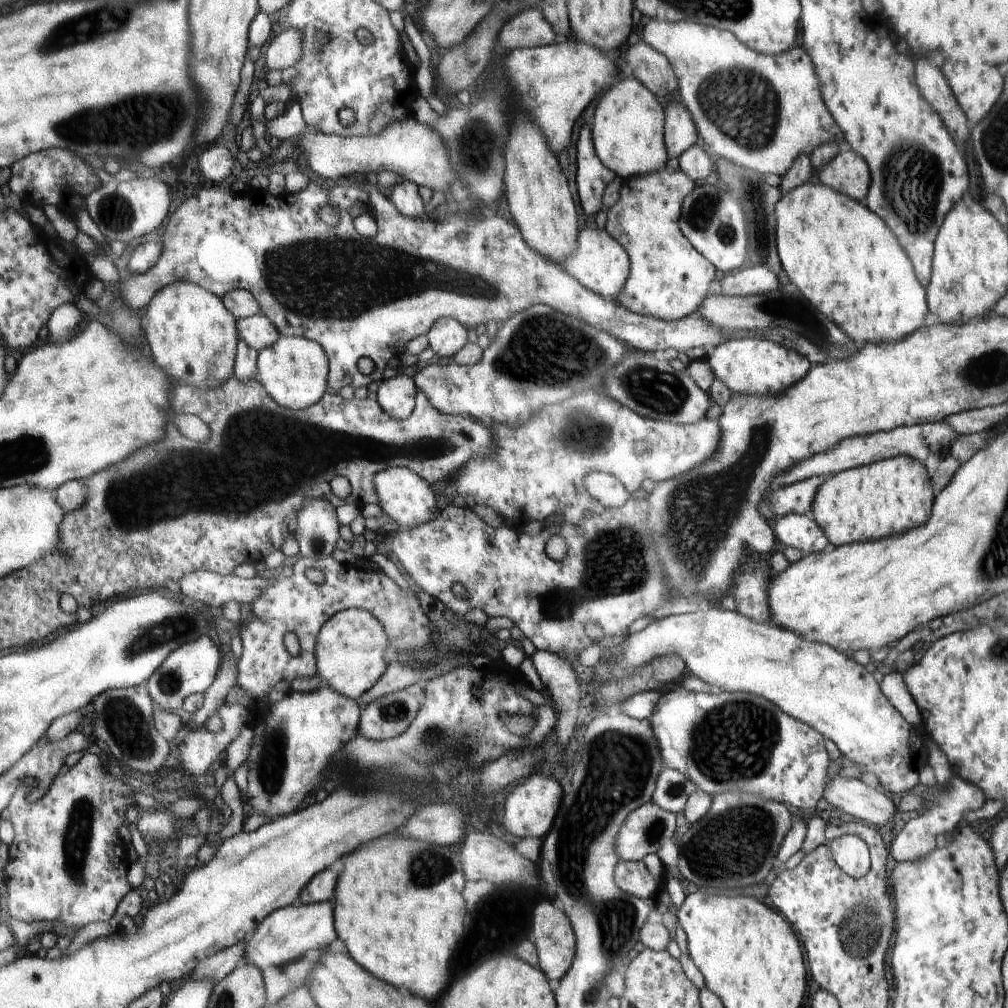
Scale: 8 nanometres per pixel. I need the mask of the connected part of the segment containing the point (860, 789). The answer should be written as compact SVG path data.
M837 775L826 786L825 800L844 812L876 824L891 824L898 807L889 794L869 787L860 779L842 779Z

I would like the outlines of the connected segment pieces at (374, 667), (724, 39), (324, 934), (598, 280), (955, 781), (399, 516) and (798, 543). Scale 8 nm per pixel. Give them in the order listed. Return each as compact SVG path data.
M344 609L325 622L316 642L317 674L323 684L346 695L346 698L360 701L360 698L376 684L386 672L388 665L384 650L390 647L385 628L370 611Z
M650 19L644 26L643 41L671 62L678 81L678 97L694 121L700 143L709 155L764 174L783 177L802 155L810 156L820 146L836 143L845 147L845 138L822 96L819 76L810 54L802 45L786 53L765 55L742 43L737 35L692 21L666 22Z
M332 901L310 903L307 905L290 905L272 912L253 936L249 938L241 962L257 966L258 970L283 967L298 958L304 957L308 950L328 950L338 945L336 923L333 919Z
M586 227L581 230L578 252L573 257L569 257L564 266L566 272L588 290L605 299L616 300L629 275L629 256L625 247L609 231L599 227Z
M953 776L948 789L934 800L935 805L925 810L924 814L917 819L910 819L898 832L893 843L890 844L892 860L896 863L919 863L937 848L935 840L938 834L946 834L946 832L953 834L958 825L962 823L962 815L967 810L980 809L986 800L980 788L958 776Z
M392 467L376 474L373 481L382 512L390 516L402 529L424 525L432 518L434 512L432 490L428 488L429 482L418 473L406 467Z
M787 514L778 517L774 528L778 540L801 553L817 553L830 548L826 533L808 515Z

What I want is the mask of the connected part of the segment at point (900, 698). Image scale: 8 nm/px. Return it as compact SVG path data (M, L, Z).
M885 670L881 687L886 698L893 703L898 712L900 712L914 728L921 726L922 718L920 709L914 702L902 673Z

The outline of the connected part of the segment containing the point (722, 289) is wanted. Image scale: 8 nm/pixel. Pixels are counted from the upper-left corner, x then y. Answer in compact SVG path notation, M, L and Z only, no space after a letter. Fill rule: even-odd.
M746 266L734 274L724 276L715 286L718 295L729 297L770 293L780 287L777 275L767 266Z

